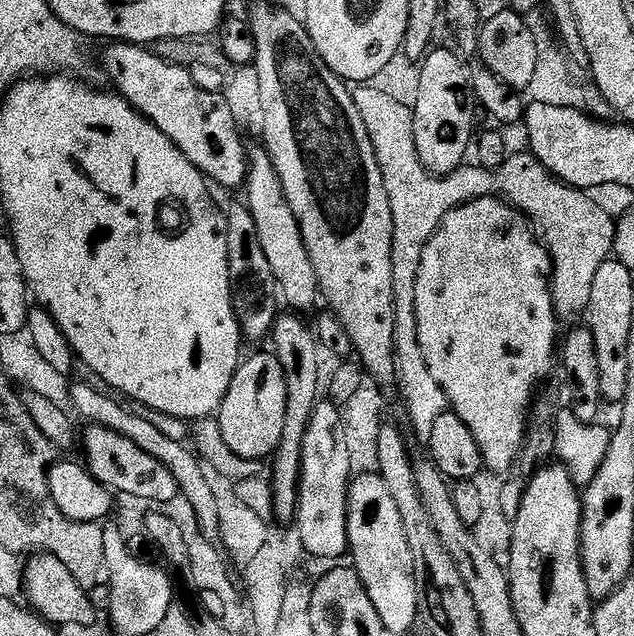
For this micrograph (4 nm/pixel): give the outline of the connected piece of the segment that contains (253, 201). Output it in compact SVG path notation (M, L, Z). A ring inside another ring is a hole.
M257 147L250 148L248 155L249 176L245 178L243 193L249 196L247 204L255 219L255 228L259 231L259 243L263 243L263 252L267 255L267 263L271 263L271 271L275 271L277 287L284 304L286 301L293 311L309 309L319 301L319 290L311 255L303 243L299 219L295 219L291 203L287 203L283 183L275 171L269 152L264 147Z

